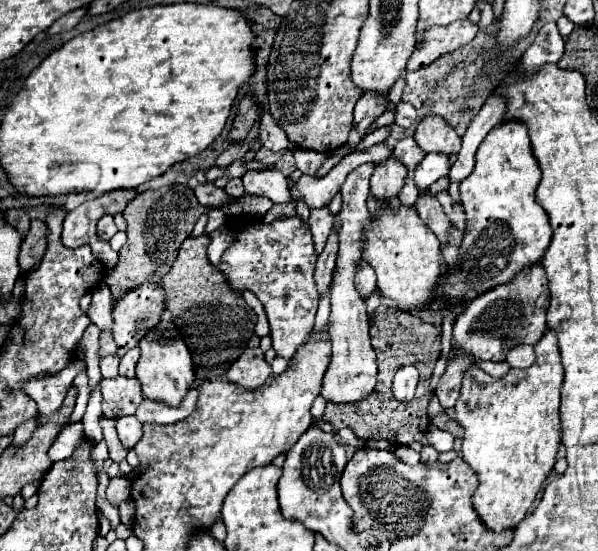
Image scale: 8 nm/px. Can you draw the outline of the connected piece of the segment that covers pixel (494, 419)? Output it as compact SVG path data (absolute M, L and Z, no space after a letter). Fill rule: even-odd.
M546 331L544 337L534 345L536 363L528 369L512 369L504 379L492 379L480 367L468 367L462 379L462 391L454 405L456 421L464 427L466 435L462 439L462 459L478 475L478 489L472 495L472 505L480 521L490 531L516 529L518 523L528 515L536 493L542 489L548 473L554 467L556 453L560 447L560 389L564 379L564 369L558 353L558 341L554 331Z

